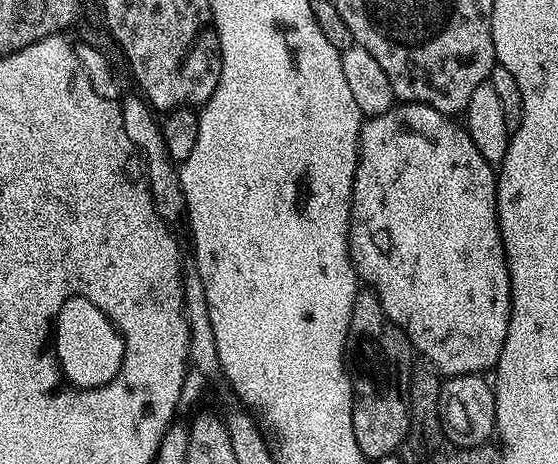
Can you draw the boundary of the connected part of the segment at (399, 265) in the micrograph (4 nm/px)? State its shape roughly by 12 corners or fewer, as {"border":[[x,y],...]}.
{"border":[[424,103],[359,134],[351,264],[447,377],[511,320],[497,171]]}

